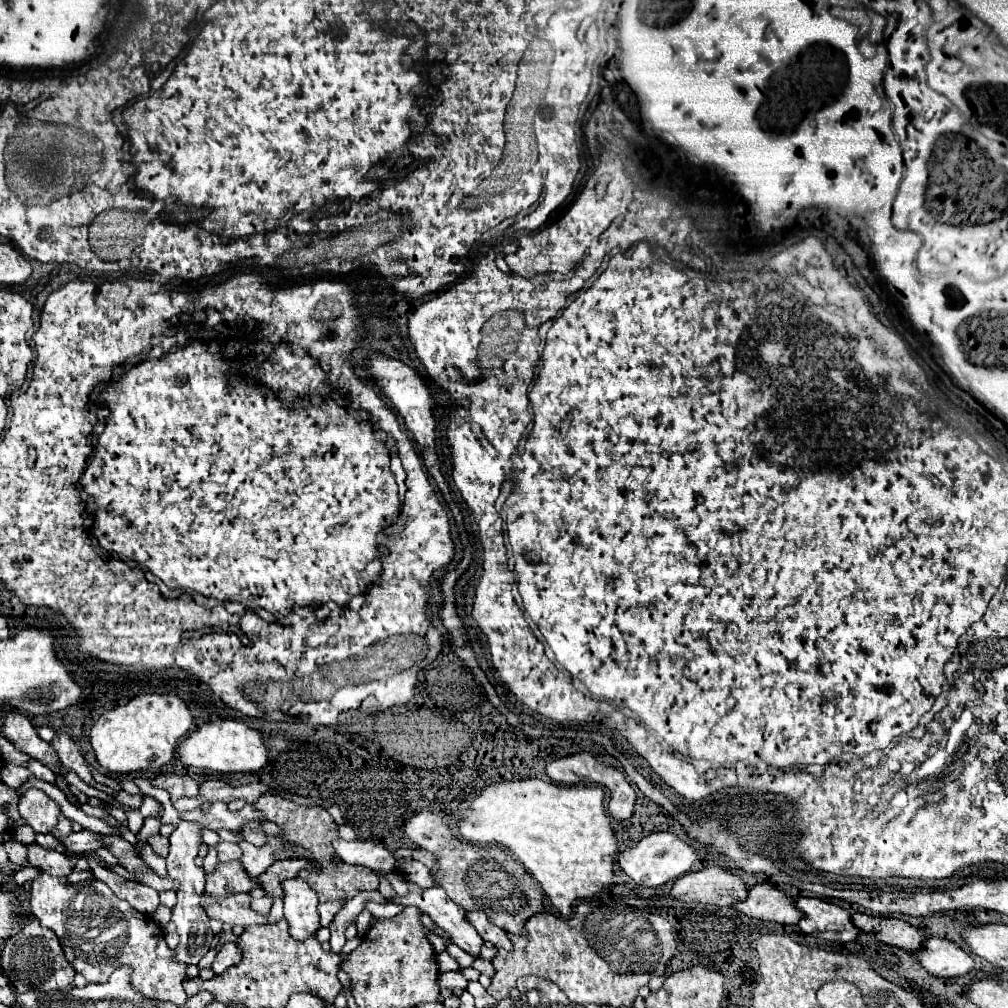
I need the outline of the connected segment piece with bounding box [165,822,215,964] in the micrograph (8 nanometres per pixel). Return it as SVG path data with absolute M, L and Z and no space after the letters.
M181 822L175 828L175 832L171 834L171 838L169 838L171 852L165 858L167 860L167 872L169 872L169 876L179 882L179 888L177 888L177 906L173 908L173 922L175 922L177 932L179 932L179 946L175 948L175 958L181 960L181 962L185 962L185 964L197 964L203 958L203 954L209 950L211 940L215 938L215 934L209 928L209 916L205 914L205 910L201 906L201 896L205 892L205 884L203 884L205 872L201 868L197 868L195 862L193 862L193 858L199 852L199 846L203 844L201 830L203 830L201 824Z

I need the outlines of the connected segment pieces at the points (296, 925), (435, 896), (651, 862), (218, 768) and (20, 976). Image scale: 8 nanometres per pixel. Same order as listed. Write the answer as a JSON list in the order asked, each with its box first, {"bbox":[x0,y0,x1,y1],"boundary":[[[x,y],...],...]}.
[{"bbox":[282,879,319,940],"boundary":[[[286,879],[282,882],[284,892],[284,918],[289,922],[289,932],[295,940],[305,940],[319,930],[317,894],[301,880]]]},{"bbox":[391,888,483,956],"boundary":[[[427,888],[423,892],[409,892],[407,896],[393,896],[391,902],[397,902],[401,906],[409,906],[409,904],[417,906],[421,912],[429,914],[433,922],[439,928],[443,928],[459,948],[463,948],[473,956],[479,954],[479,948],[483,944],[481,936],[465,920],[465,910],[459,908],[443,892],[443,888]]]},{"bbox":[619,830,699,886],"boundary":[[[667,830],[651,832],[649,836],[641,838],[641,842],[619,854],[621,870],[641,886],[661,886],[667,884],[669,880],[677,880],[679,876],[687,874],[697,862],[699,862],[699,852],[695,850],[695,846]]]},{"bbox":[179,720,267,772],"boundary":[[[225,720],[223,724],[203,724],[193,730],[179,746],[179,756],[183,764],[195,768],[207,768],[213,772],[255,772],[267,762],[265,740],[259,730],[247,728],[239,720]]]},{"bbox":[1,920,75,992],"boundary":[[[39,920],[27,922],[21,928],[21,932],[5,940],[5,948],[1,954],[1,966],[3,966],[3,974],[7,976],[9,984],[13,984],[17,992],[29,992],[29,990],[65,992],[73,986],[73,974],[75,974],[73,964],[65,958],[57,942],[57,936],[49,928],[43,928]]]}]

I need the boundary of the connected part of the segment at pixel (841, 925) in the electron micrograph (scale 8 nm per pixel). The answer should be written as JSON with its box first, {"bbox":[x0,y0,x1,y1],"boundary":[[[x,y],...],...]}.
{"bbox":[797,898,861,942],"boundary":[[[799,898],[797,908],[805,912],[799,928],[805,934],[831,942],[851,942],[861,932],[851,924],[851,910],[823,898]]]}

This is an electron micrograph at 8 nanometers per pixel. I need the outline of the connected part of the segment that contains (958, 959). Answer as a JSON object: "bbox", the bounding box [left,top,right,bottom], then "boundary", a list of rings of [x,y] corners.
{"bbox":[917,936,973,978],"boundary":[[[933,936],[927,938],[923,948],[917,952],[923,968],[933,976],[955,978],[973,970],[973,958],[961,946],[949,938]]]}

